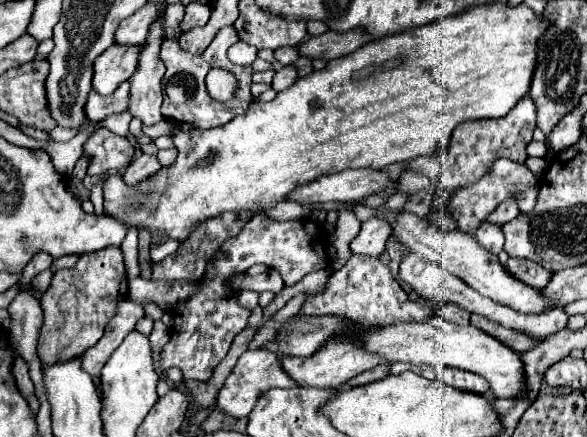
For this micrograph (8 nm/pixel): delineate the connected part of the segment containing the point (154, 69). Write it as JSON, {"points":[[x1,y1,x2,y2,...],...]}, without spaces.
{"points":[[162,18,156,20,150,28,148,34,148,44,142,52,140,64,136,72,130,76,130,102,128,102,128,112,134,118,140,118,144,126,152,126,162,120,160,114,160,100,164,98,162,90,162,76,166,72,162,60,158,58,160,54,160,42,164,40,162,34]]}

